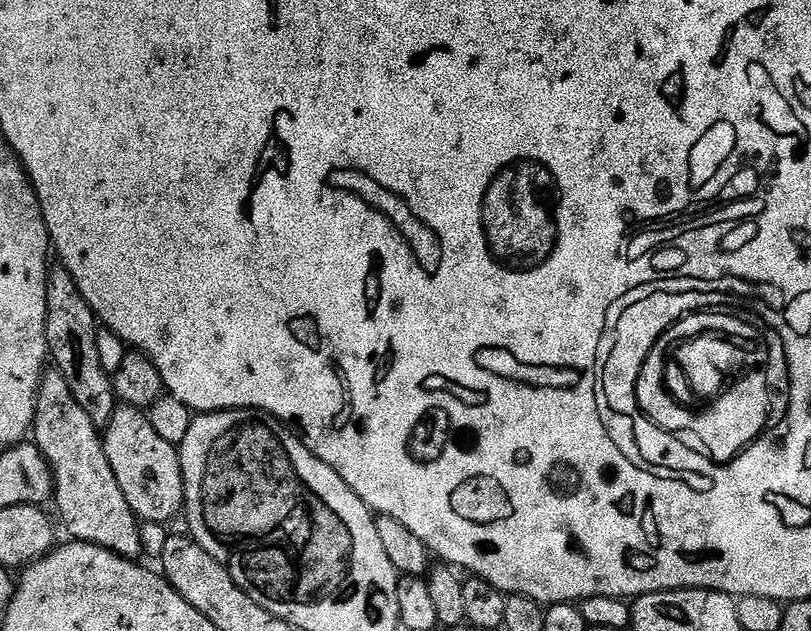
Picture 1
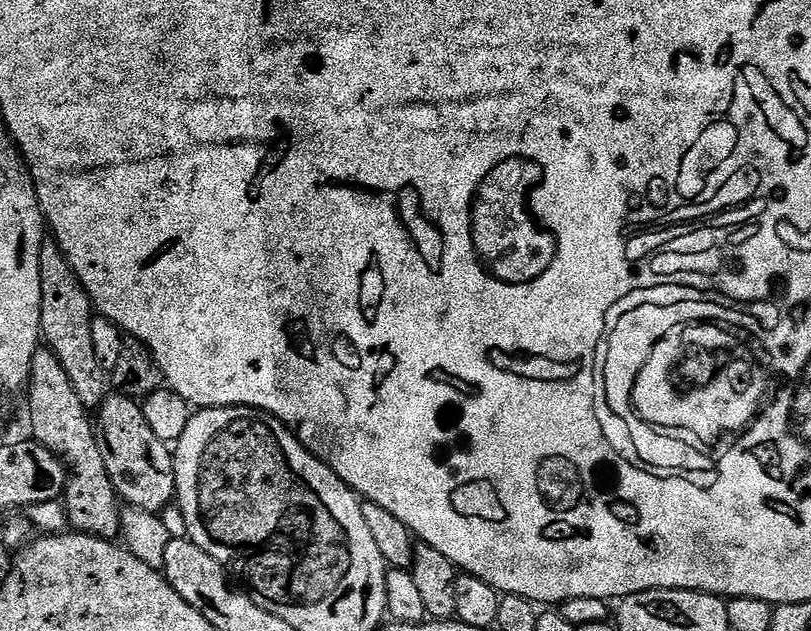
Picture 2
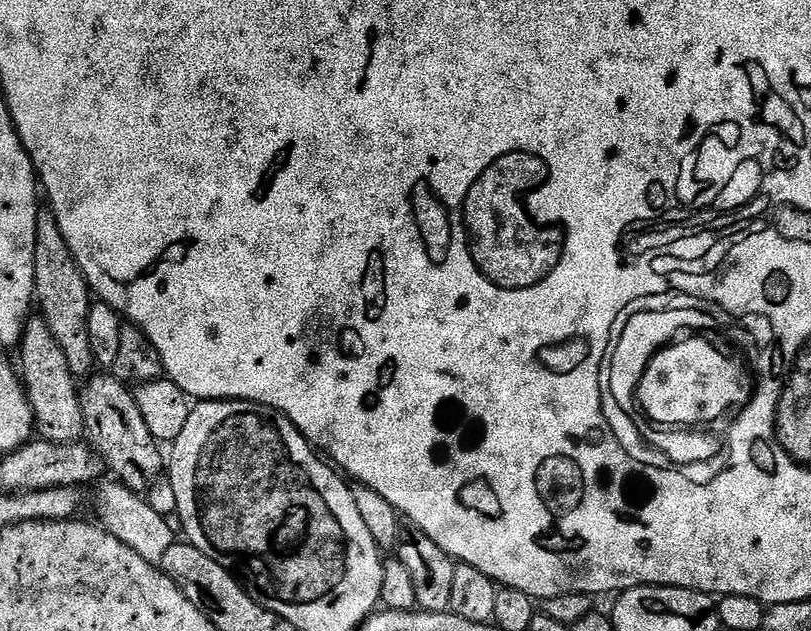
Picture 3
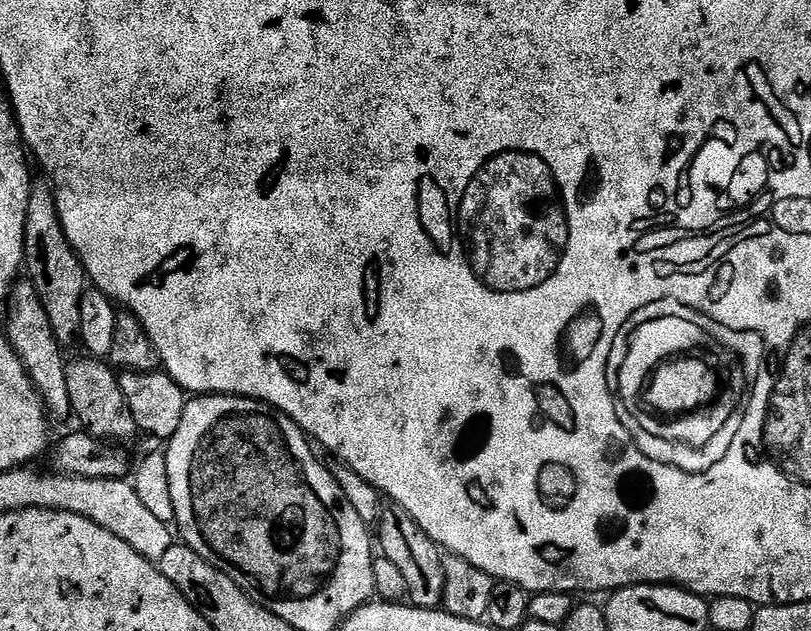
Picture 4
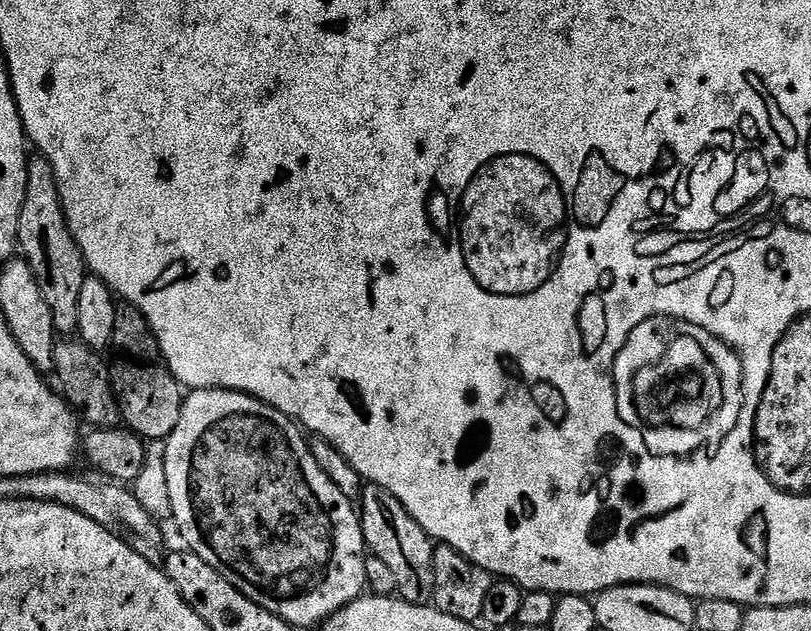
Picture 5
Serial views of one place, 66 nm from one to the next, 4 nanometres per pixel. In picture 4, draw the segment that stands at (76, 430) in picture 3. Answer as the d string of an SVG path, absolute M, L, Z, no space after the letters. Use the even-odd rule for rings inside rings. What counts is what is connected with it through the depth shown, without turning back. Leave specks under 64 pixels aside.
M24 278L13 284L9 293L6 307L8 307L8 329L6 335L14 354L22 362L26 374L31 378L36 392L44 401L44 407L49 417L72 416L70 393L66 387L66 355L65 349L54 338L54 330L50 327L50 318L46 314L46 306L42 306L42 298L38 298L38 290L31 280Z

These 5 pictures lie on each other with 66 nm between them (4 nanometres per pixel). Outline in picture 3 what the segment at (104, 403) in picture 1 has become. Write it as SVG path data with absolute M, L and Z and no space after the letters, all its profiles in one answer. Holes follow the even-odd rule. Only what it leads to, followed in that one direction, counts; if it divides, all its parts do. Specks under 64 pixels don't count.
M41 210L38 214L38 230L34 234L34 286L39 315L46 326L50 326L54 342L62 346L66 362L70 362L70 370L78 378L87 377L97 367L90 350L90 333L86 331L86 318L92 309L94 296L50 210Z

